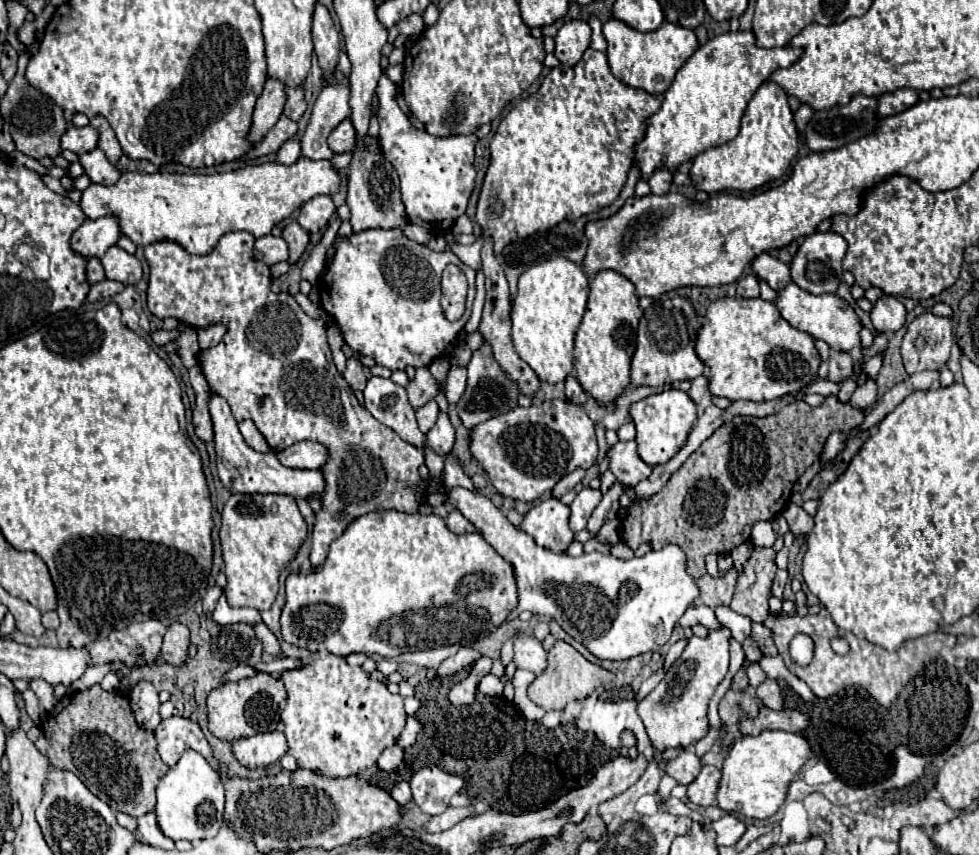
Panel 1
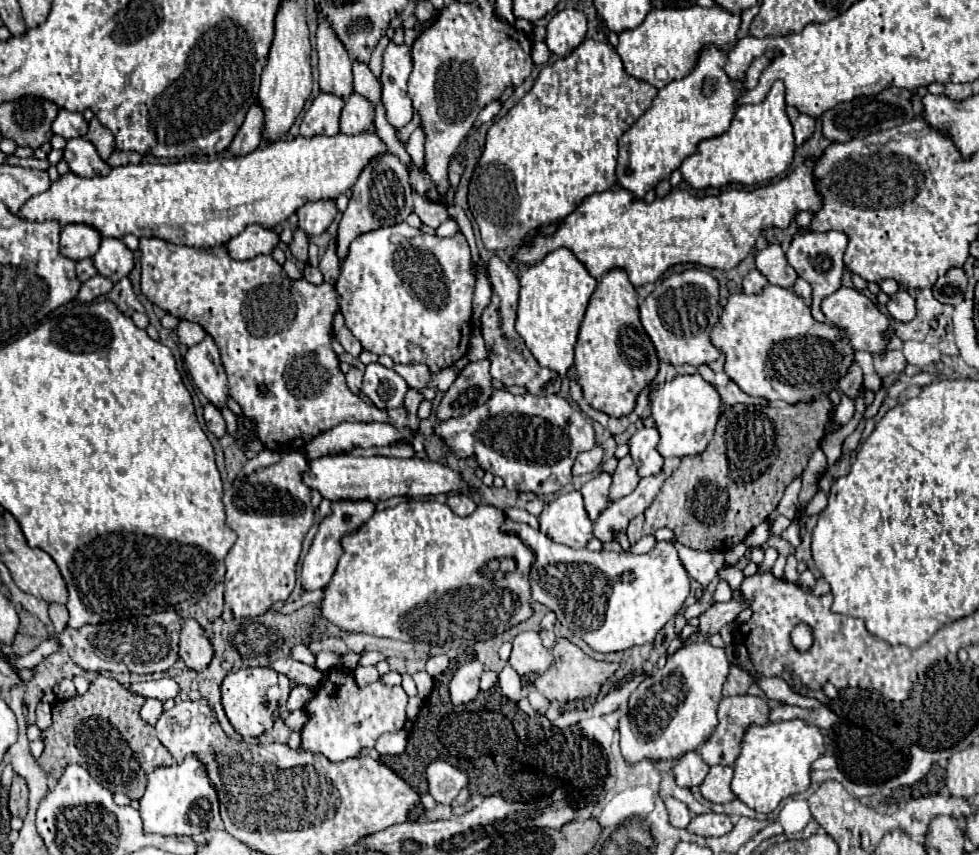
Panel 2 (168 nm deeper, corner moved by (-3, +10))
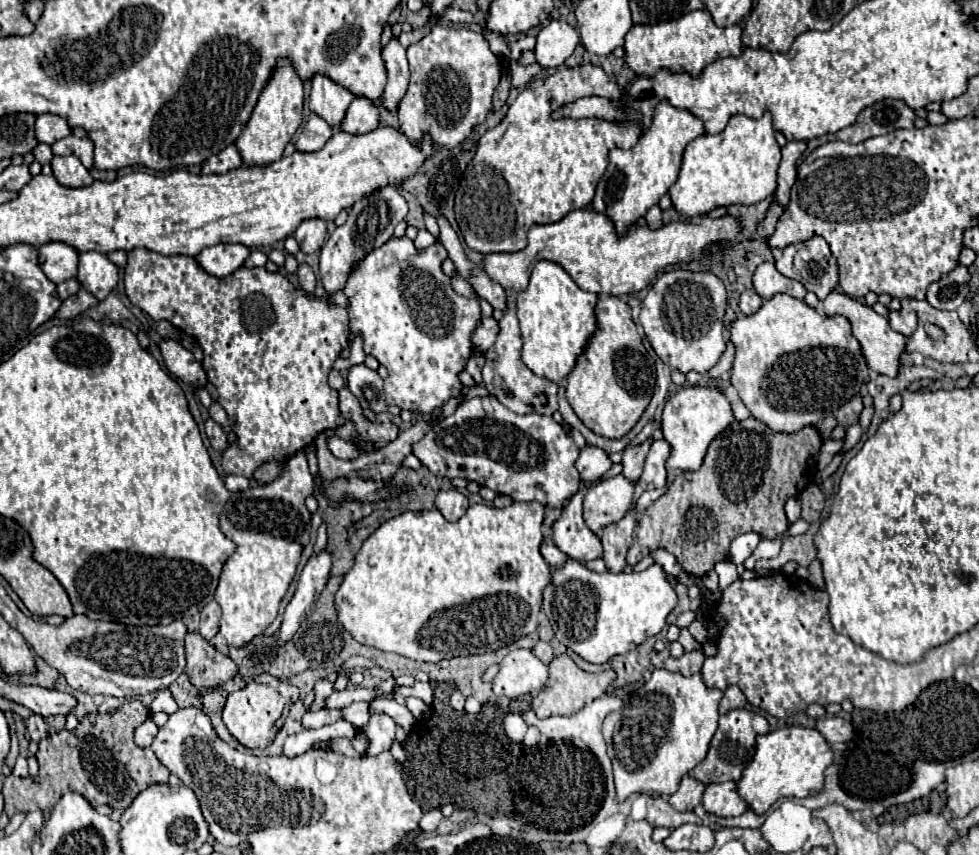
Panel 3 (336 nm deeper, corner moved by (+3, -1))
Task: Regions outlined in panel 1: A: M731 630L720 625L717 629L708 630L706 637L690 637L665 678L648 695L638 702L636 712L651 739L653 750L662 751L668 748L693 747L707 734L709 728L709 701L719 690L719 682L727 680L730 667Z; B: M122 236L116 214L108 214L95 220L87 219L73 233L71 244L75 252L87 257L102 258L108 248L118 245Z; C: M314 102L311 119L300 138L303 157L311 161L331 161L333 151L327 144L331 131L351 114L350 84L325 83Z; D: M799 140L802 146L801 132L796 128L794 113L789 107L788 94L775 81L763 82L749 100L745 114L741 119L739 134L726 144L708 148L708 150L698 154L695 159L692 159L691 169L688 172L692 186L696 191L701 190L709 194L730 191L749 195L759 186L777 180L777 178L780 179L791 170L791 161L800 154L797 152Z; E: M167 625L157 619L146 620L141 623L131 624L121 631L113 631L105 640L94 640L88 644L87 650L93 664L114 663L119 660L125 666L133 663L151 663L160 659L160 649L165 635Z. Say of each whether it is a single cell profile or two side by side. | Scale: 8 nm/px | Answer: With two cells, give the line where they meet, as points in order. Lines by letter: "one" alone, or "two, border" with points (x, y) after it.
A: one
B: one
C: one
D: one
E: one

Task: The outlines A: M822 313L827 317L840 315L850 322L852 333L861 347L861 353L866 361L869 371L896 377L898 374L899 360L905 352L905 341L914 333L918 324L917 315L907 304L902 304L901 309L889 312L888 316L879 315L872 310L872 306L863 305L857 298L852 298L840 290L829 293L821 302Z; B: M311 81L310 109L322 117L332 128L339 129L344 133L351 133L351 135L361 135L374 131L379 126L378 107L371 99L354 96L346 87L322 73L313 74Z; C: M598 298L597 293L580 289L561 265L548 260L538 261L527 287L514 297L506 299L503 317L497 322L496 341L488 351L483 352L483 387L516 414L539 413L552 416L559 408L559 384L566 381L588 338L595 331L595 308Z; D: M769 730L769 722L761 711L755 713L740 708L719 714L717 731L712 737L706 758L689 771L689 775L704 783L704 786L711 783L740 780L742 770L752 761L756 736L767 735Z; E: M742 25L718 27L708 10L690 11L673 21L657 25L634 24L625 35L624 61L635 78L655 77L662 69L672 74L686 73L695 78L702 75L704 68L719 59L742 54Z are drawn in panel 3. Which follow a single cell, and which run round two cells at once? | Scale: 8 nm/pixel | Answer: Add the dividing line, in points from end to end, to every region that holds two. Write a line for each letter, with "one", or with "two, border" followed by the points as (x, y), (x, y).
A: two, border (887, 316), (888, 323), (906, 337)
B: two, border (355, 96), (347, 106), (338, 128)
C: two, border (514, 297), (520, 335), (521, 360), (538, 376), (544, 376), (558, 384)
D: one
E: one

